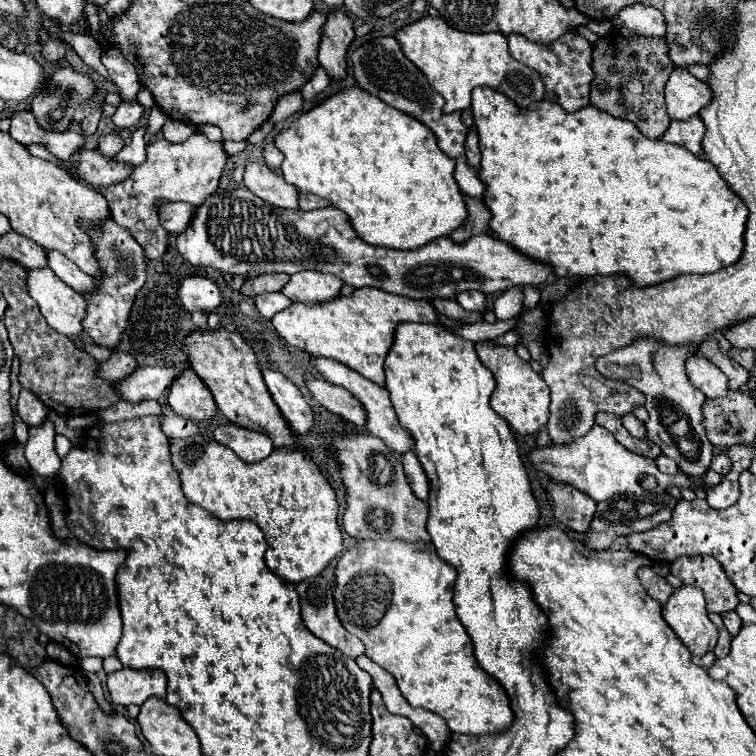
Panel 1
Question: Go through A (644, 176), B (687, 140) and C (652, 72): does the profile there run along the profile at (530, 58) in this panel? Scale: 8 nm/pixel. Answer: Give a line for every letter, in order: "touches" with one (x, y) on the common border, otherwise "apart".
A: touches (563, 108)
B: apart
C: touches (593, 74)

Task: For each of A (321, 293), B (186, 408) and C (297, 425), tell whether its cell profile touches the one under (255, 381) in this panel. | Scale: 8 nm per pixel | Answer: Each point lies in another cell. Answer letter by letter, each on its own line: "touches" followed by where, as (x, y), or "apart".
A: apart
B: touches (204, 384)
C: touches (276, 405)

